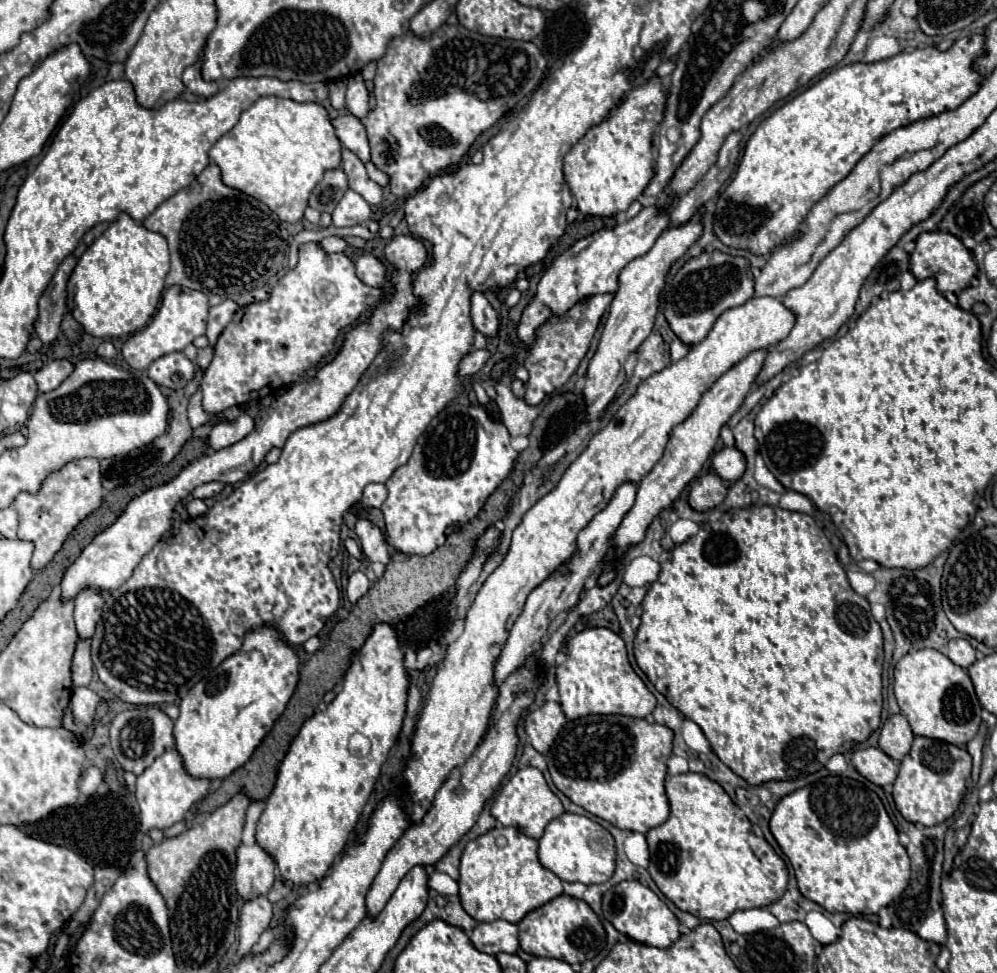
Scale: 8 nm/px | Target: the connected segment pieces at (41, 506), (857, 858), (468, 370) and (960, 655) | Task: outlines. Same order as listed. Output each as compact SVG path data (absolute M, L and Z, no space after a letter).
M79 459L69 461L63 469L49 473L37 493L19 493L13 501L15 511L19 513L19 539L33 541L35 551L31 559L31 567L35 571L43 569L55 553L61 549L63 541L69 533L95 509L101 507L103 501L103 483L101 483L101 469L99 459Z
M829 775L813 785L807 785L783 797L771 815L769 829L795 869L797 887L801 895L815 901L829 913L877 913L881 907L889 905L895 897L899 897L907 887L911 875L907 851L899 843L897 831L877 793L865 789L865 785L855 779Z
M485 349L471 350L459 363L459 375L461 377L475 375L477 371L481 371L481 367L487 363L487 359L489 359L489 351L485 351Z
M953 639L947 649L945 649L945 655L959 667L967 669L969 665L975 663L977 659L977 651L973 649L973 645L967 641L967 639Z

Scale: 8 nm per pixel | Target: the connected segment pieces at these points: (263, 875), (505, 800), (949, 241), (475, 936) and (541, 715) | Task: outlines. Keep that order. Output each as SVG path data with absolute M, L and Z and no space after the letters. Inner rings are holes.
M239 845L235 885L243 899L267 895L275 883L275 859L261 845Z
M523 767L519 769L503 787L501 791L495 795L493 803L491 803L491 815L503 825L503 827L515 827L519 829L523 835L531 837L531 839L539 839L543 835L545 825L559 817L561 813L565 813L559 797L547 787L545 777L539 769L535 767Z
M931 231L931 233L921 233L915 243L917 243L917 247L915 247L915 251L911 253L911 259L909 259L909 271L913 273L915 279L921 281L921 279L933 277L937 281L937 289L941 293L945 293L945 291L959 293L975 277L977 265L973 261L973 255L971 255L971 251L967 251L963 247L963 243L955 235Z
M501 919L491 923L477 923L477 927L469 933L469 939L475 949L487 955L515 953L519 949L517 925Z
M545 703L543 707L527 713L523 721L523 729L539 753L547 753L551 743L555 741L557 733L565 725L565 715L559 707L559 703Z

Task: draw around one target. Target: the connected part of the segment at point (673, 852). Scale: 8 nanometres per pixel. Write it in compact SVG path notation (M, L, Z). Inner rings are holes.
M683 773L673 777L667 775L665 791L671 805L669 819L659 827L649 829L645 837L651 851L647 867L649 875L669 901L673 901L681 911L689 911L699 919L721 921L741 909L767 907L785 893L789 879L785 861L763 837L753 833L745 813L729 799L721 785L699 773Z

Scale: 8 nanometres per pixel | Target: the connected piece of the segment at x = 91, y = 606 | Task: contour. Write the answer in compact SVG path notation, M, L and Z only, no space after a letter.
M81 589L75 597L75 625L79 637L91 637L95 625L101 617L101 607L105 605L109 593L99 589Z

